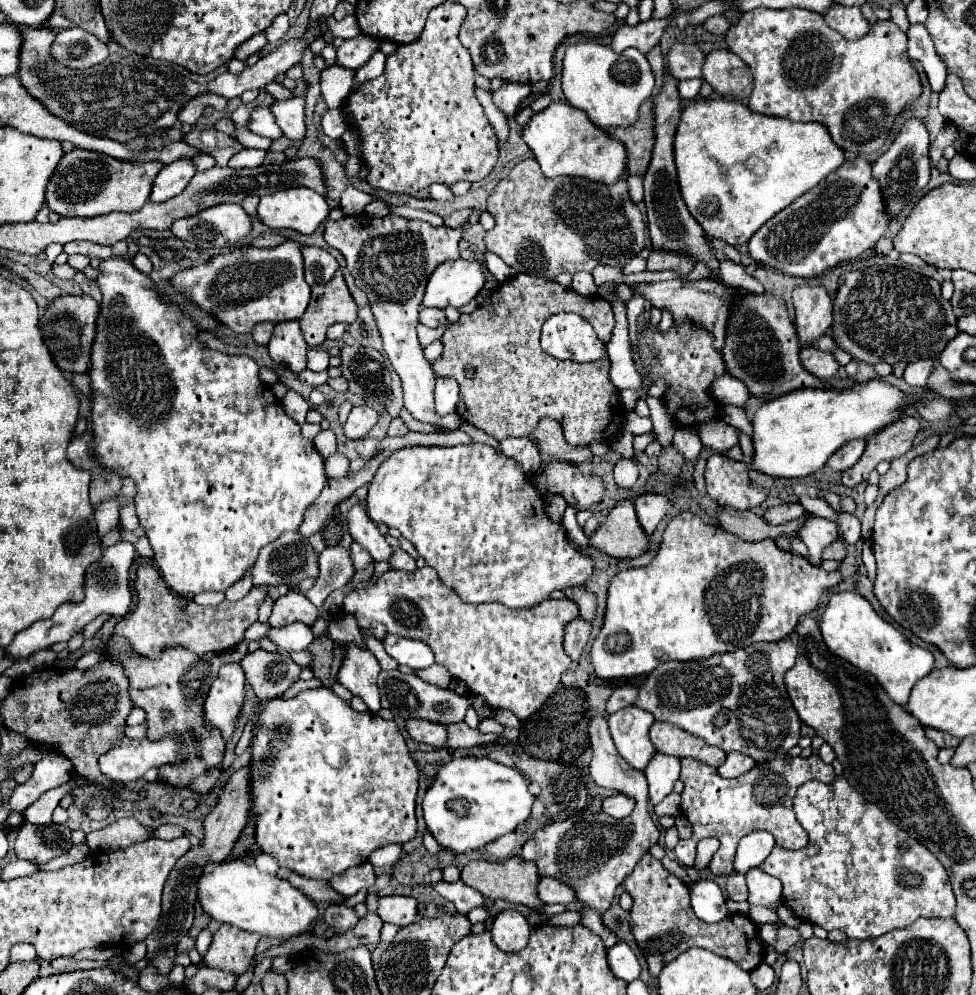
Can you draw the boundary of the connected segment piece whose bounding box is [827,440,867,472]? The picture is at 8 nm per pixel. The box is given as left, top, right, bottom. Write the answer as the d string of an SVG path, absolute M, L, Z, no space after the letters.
M849 440L849 444L843 444L843 446L829 458L829 464L827 464L827 466L829 466L831 470L839 470L839 472L851 468L851 466L861 458L861 454L863 454L863 450L865 450L865 442L867 442L867 440Z

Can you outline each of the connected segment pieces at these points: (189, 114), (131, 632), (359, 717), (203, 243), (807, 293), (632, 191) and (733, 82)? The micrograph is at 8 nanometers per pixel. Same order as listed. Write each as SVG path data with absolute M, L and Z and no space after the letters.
M201 94L201 96L195 96L193 100L189 100L185 104L185 108L177 114L179 122L185 122L185 124L195 124L199 120L199 116L203 114L203 108L207 106L213 106L215 110L223 110L227 106L227 100L219 94Z
M139 566L135 574L137 606L115 626L117 636L125 636L133 650L145 658L157 658L165 646L183 646L195 654L221 652L243 640L243 632L257 622L259 604L267 596L267 586L253 586L251 592L237 602L221 602L219 606L197 606L191 598L179 596L167 588L159 570Z
M315 688L315 690L303 690L291 700L275 698L265 702L261 716L255 716L259 726L257 738L251 746L253 756L253 798L257 800L257 808L253 808L253 818L257 818L257 844L263 848L263 852L277 856L279 866L289 868L305 878L315 880L329 880L337 872L345 872L347 868L353 868L357 864L363 864L367 856L383 848L387 844L403 844L415 838L417 832L417 820L415 820L415 798L417 798L417 786L419 786L419 770L409 756L409 748L393 720L383 720L379 716L373 716L371 712L355 712L345 700L335 696L329 688Z
M217 204L197 216L175 220L169 230L181 240L191 240L197 248L223 248L249 236L251 218L237 204Z
M799 286L793 290L793 304L799 344L811 346L831 328L831 296L821 286Z
M629 175L627 177L627 183L629 185L629 195L633 202L641 202L644 194L643 179L637 175Z
M713 50L707 54L705 64L703 64L703 80L709 82L717 94L727 96L727 98L743 100L743 98L749 98L753 90L753 76L751 76L749 66L737 54L729 50Z

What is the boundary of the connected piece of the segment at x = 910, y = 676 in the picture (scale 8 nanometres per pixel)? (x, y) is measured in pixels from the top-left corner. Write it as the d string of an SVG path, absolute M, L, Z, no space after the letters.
M845 590L831 596L821 618L821 634L833 654L841 656L863 672L877 676L885 692L889 692L889 698L901 706L907 704L915 682L925 678L933 670L933 654L909 644L907 638L889 622L885 622L857 592Z

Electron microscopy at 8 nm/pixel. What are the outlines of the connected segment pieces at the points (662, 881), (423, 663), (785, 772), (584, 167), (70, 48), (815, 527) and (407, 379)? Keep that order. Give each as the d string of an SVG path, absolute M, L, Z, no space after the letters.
M649 852L641 858L635 870L623 882L625 890L633 896L633 906L629 912L631 934L635 936L637 946L641 948L651 976L659 976L661 968L675 960L687 948L699 946L711 950L723 958L733 960L743 970L753 970L763 960L763 944L759 940L757 926L741 914L733 914L721 924L707 924L699 920L691 908L689 888L675 874L663 868L663 864L653 858Z
M387 636L383 644L391 658L395 658L399 664L411 666L413 670L427 668L433 664L433 652L429 644L423 644L421 640L403 638L403 636Z
M817 754L809 758L779 756L767 762L757 762L755 768L731 780L717 776L715 768L701 764L693 758L679 758L679 762L681 762L681 782L685 784L683 794L681 794L681 812L691 822L693 832L687 840L679 840L673 852L677 856L677 862L685 866L693 866L697 842L707 836L717 838L721 846L713 854L711 864L709 864L709 870L715 876L733 874L733 860L735 860L737 844L745 834L751 834L755 830L771 832L777 846L781 848L787 848L787 850L803 848L809 842L809 836L805 828L797 822L795 812L793 812L795 790L807 780L821 780L821 782L833 780L833 766L823 764Z
M551 102L545 110L533 114L533 118L523 126L521 136L547 178L567 174L613 184L625 172L625 146L619 140L609 138L605 130L597 128L585 116L585 112L573 108L567 102Z
M81 28L59 30L51 44L51 58L57 64L73 70L101 64L107 56L109 56L107 44L103 44L93 34Z
M809 516L797 530L797 538L801 538L809 548L813 564L821 564L823 548L829 546L833 540L837 540L837 536L839 534L837 534L835 522L827 518L817 518L817 516Z
M359 214L345 216L337 222L325 220L325 242L345 256L347 268L355 278L355 284L369 298L375 324L383 338L385 354L403 382L405 408L415 420L423 424L435 424L439 432L459 430L461 416L437 416L433 402L435 372L423 356L423 348L419 346L415 328L419 324L417 316L423 300L423 290L431 272L447 260L461 258L457 246L461 238L461 230L453 230L447 226L431 226L429 222L407 220L397 214L389 214L385 218Z

